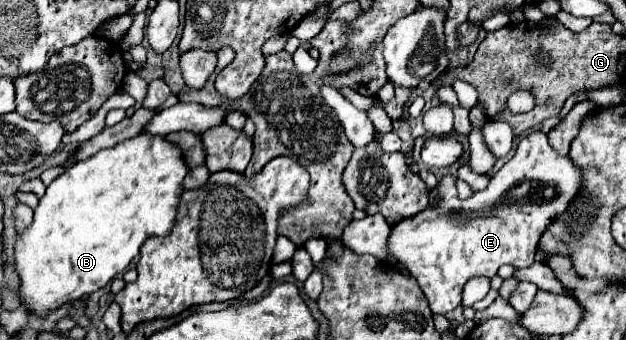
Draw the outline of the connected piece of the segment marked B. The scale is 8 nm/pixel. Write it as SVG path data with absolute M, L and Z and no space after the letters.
M140 133L114 147L98 151L86 161L66 167L64 175L54 179L46 195L40 199L34 221L28 231L18 235L16 243L16 269L20 275L20 299L36 315L90 295L120 275L128 263L140 253L142 243L156 235L164 237L176 227L178 203L184 193L184 179L190 167L184 159L180 145L160 135Z

